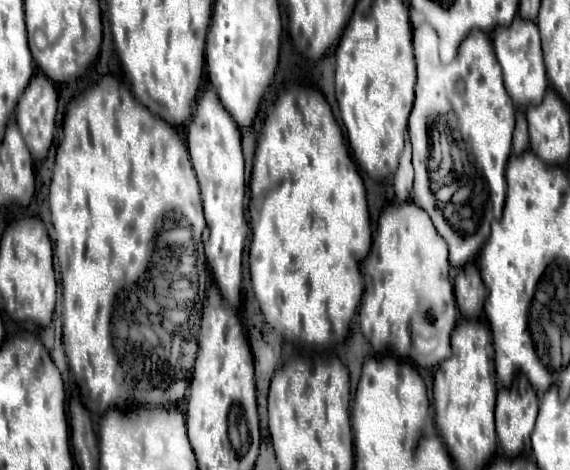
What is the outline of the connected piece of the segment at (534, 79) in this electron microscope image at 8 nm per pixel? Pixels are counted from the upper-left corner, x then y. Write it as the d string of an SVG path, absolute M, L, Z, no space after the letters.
M522 16L514 18L514 24L510 26L498 26L492 34L492 44L498 56L498 62L502 66L504 74L504 84L514 100L516 106L528 106L528 104L538 104L548 88L546 80L546 66L542 60L542 46L540 46L540 32L536 22L532 20L522 20Z

